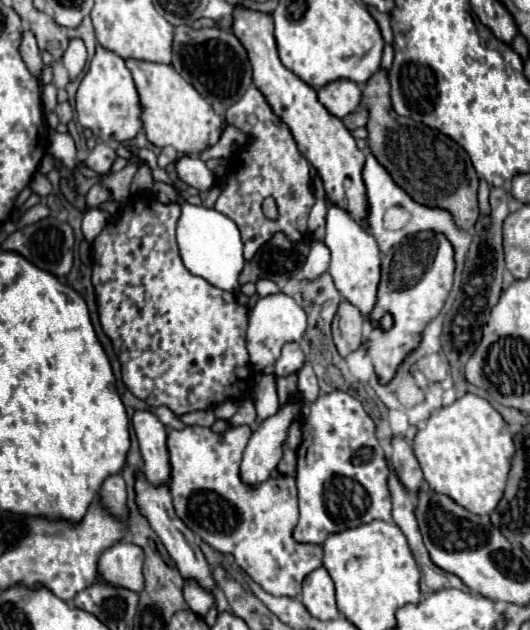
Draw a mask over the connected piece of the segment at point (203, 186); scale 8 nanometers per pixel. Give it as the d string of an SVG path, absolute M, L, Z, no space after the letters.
M182 157L180 161L176 161L176 173L180 181L184 181L190 187L196 187L198 191L208 193L214 187L214 173L200 159Z

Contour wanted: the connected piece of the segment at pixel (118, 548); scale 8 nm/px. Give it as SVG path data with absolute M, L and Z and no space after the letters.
M118 541L110 549L106 549L100 557L98 569L104 581L110 585L122 585L130 591L140 593L144 589L144 551L142 547L130 541Z

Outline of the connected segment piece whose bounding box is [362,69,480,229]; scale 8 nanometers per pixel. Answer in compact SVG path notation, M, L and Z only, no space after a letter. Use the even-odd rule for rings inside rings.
M378 69L366 83L362 89L362 107L368 111L368 145L372 155L378 159L378 163L390 173L390 177L394 179L394 183L404 189L416 203L422 203L426 207L438 207L438 209L446 209L454 223L458 225L458 229L472 229L474 221L478 219L478 199L476 199L476 191L478 191L478 175L466 155L466 151L454 143L450 137L426 127L422 123L422 129L418 123L414 123L408 117L400 117L390 103L390 83L388 83L388 71Z

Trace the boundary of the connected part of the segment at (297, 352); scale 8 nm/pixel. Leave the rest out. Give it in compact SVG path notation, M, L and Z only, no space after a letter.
M286 343L280 359L274 363L274 373L276 373L276 377L288 377L292 373L298 373L302 369L304 361L306 361L306 357L304 357L300 345L298 343Z

